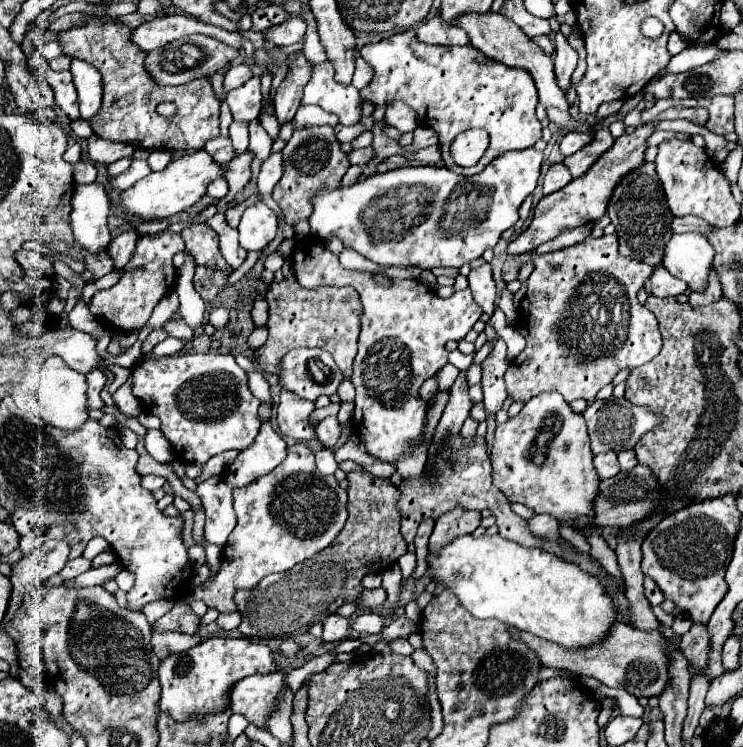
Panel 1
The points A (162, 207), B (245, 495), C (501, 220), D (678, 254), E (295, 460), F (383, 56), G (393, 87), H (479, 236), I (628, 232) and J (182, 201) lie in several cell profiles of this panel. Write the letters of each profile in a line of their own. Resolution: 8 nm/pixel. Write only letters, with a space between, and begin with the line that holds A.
A J
B E
C H
D
F G
I

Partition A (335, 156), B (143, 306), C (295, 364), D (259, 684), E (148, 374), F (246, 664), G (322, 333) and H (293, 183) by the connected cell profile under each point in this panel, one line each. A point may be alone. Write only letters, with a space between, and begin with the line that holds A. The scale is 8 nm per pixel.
A H
B
C
D
E
F
G

